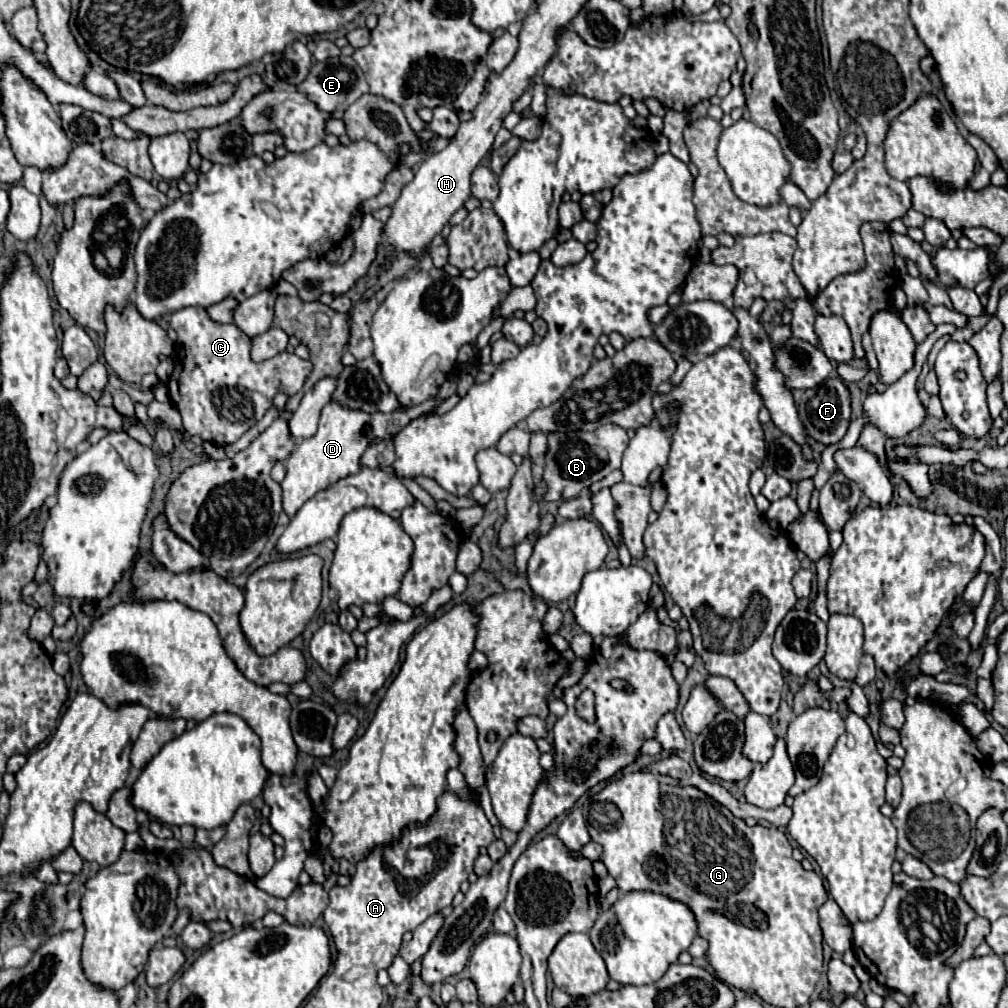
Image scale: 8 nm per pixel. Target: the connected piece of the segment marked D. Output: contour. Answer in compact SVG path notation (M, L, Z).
M330 402L324 406L318 432L312 438L304 438L294 452L288 458L286 466L286 478L280 484L282 486L282 506L284 512L292 518L300 506L310 500L318 490L328 488L332 482L346 478L350 474L356 474L360 470L360 456L370 446L374 438L378 438L378 432L400 432L412 418L424 414L428 408L436 408L434 404L424 402L422 406L394 410L390 414L384 412L362 412L362 410L348 410L340 406L338 402Z

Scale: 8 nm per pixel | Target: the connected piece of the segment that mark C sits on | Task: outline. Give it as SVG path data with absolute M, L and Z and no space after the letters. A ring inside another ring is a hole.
M198 306L174 312L170 316L170 326L178 334L178 360L174 374L168 380L170 398L182 414L184 430L192 436L202 436L204 440L218 446L228 446L236 442L272 406L268 398L274 398L280 388L288 396L296 394L312 372L310 360L302 360L296 354L288 352L280 352L260 364L252 362L250 338L234 324L216 324L208 318L206 310Z

